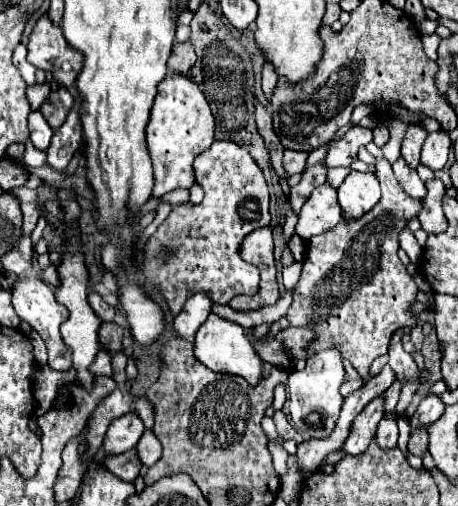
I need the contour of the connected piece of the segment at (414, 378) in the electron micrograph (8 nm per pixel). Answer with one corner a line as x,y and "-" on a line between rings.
402,342
392,344
390,350
388,350
388,356
390,356
388,366
394,368
396,380
402,382
400,400
396,404
396,414
402,416
406,412
406,408
410,406
410,402
412,402
418,386
420,386
420,372
418,372
418,366
416,366
414,358
408,352
404,352

